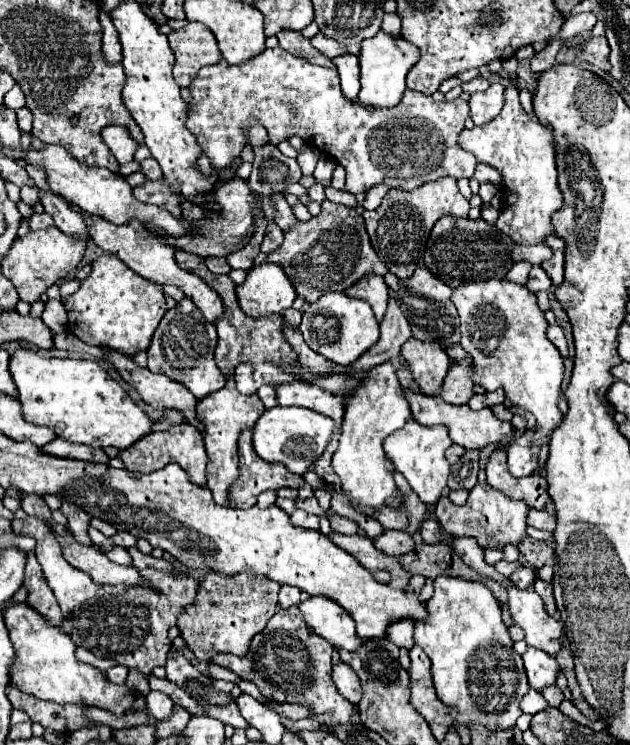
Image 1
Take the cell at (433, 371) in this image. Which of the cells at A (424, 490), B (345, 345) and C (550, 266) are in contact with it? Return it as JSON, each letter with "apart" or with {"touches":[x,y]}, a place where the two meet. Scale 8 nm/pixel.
{"A":"apart","B":"apart","C":"apart"}

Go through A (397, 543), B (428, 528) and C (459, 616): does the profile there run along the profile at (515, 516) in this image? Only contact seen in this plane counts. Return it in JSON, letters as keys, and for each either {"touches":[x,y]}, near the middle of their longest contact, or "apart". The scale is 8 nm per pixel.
{"A":"apart","B":{"touches":[438,523]},"C":"apart"}

